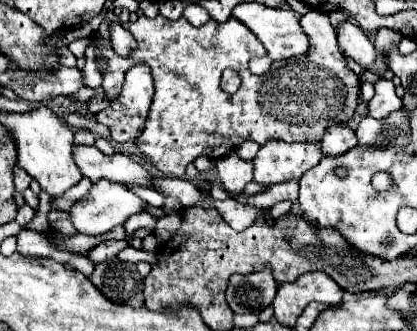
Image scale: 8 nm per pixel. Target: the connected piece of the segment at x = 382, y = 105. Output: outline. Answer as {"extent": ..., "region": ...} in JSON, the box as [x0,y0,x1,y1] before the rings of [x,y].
{"extent":[367,79,401,119],"region":[[[379,79],[375,83],[375,95],[373,99],[369,101],[367,109],[369,109],[369,115],[375,117],[375,119],[385,119],[389,113],[401,109],[401,99],[397,97],[395,93],[395,85],[393,81],[387,81],[387,79]]]}

